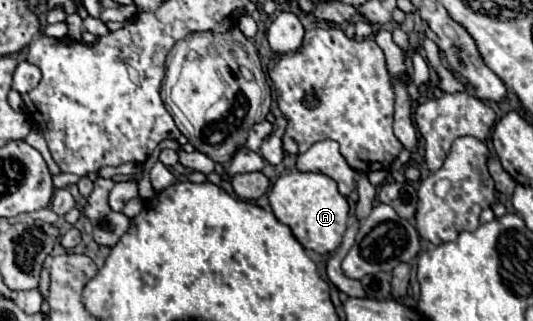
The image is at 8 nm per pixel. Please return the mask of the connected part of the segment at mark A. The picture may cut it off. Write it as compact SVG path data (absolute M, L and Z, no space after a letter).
M292 170L274 182L268 192L268 200L274 216L282 224L290 226L304 248L310 248L318 254L330 254L340 246L342 234L348 226L348 202L338 192L336 182L326 174Z

